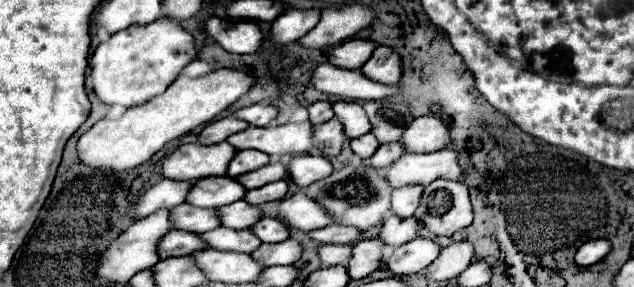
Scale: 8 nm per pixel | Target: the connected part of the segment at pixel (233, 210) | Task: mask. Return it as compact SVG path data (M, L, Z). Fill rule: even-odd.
M238 200L234 204L226 204L222 208L216 208L220 224L226 228L250 228L250 224L254 224L254 220L260 220L260 210L256 206L246 204L244 200Z

